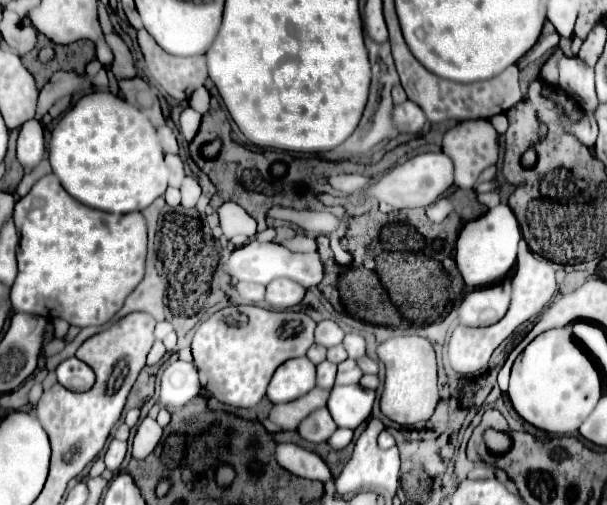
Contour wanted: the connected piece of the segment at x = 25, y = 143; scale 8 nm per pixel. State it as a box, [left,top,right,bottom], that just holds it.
[17,120,45,172]

